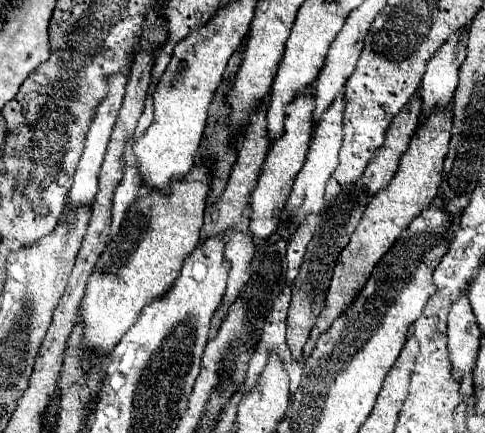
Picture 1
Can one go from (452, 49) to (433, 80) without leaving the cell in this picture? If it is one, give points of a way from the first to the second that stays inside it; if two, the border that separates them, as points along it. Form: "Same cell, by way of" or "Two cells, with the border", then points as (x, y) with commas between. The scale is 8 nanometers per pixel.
Same cell, by way of (446, 66)

